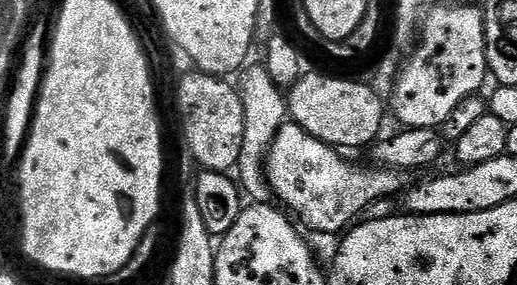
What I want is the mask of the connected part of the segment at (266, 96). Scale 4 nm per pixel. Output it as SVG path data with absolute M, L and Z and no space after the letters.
M263 64L245 65L239 71L238 89L242 100L242 112L244 113L244 135L242 136L242 152L238 163L240 178L238 185L245 195L248 194L253 203L271 203L274 195L268 187L268 178L264 175L264 167L268 160L268 149L272 141L278 136L278 132L289 121L288 100L285 91L270 76L268 67Z

